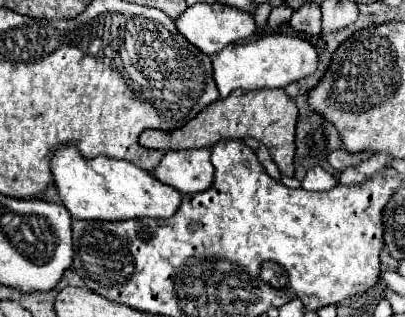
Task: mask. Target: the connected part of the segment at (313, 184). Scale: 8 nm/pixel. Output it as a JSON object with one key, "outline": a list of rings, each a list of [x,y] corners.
{"outline":[[[321,166],[311,168],[305,176],[305,180],[301,182],[301,188],[309,190],[309,192],[327,192],[335,186],[337,186],[337,180],[329,172],[325,172]]]}

